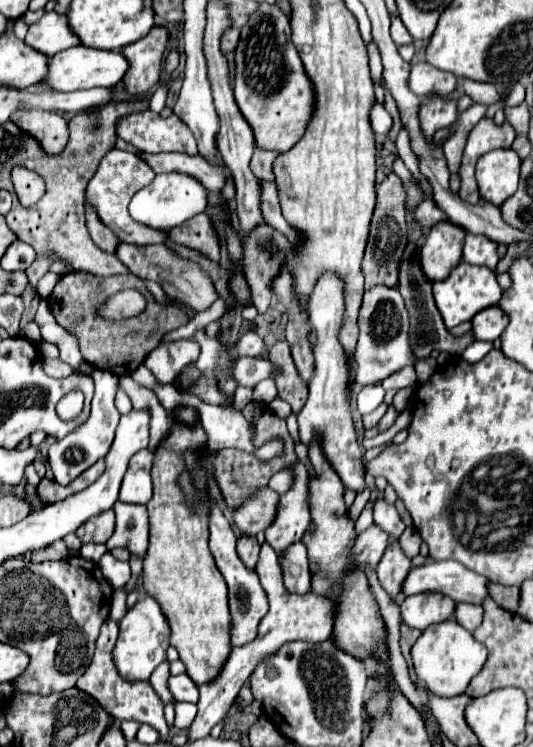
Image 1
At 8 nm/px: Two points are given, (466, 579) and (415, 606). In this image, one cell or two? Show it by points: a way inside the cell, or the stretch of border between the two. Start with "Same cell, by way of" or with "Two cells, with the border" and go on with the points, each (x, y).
Two cells, with the border (403, 598), (411, 597), (417, 594), (436, 592), (439, 594), (445, 594), (445, 596), (449, 596), (449, 598), (452, 598), (456, 603)

